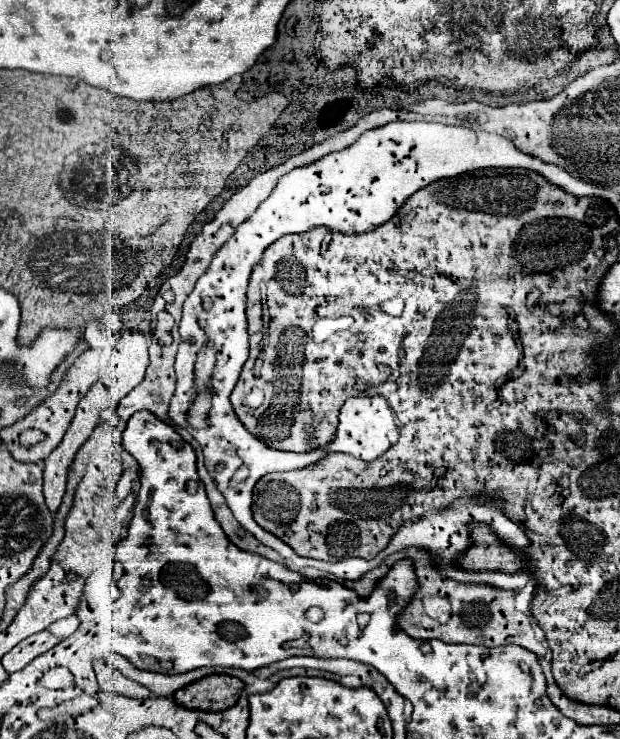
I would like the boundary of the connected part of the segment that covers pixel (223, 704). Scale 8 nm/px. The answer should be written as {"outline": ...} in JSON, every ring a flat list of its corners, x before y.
{"outline":[[206,675,174,693,174,701,184,709,198,711,224,711,232,707,244,683,230,675]]}

